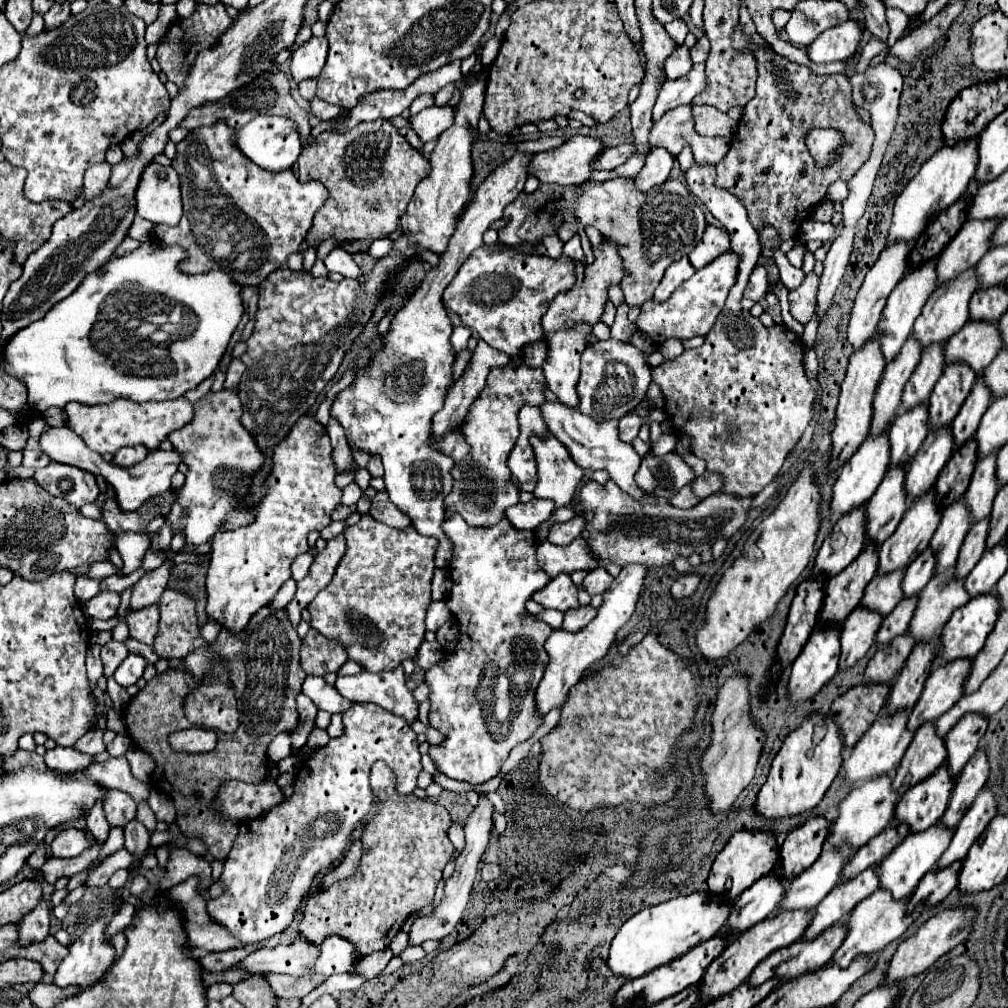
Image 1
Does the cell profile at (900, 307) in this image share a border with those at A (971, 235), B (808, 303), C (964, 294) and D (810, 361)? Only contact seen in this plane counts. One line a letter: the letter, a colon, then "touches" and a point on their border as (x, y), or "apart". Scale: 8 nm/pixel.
A: touches (936, 275)
B: apart
C: touches (921, 309)
D: apart

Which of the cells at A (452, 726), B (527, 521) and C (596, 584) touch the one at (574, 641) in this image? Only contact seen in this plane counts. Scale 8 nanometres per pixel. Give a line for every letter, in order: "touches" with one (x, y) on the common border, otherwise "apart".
A: touches (542, 676)
B: apart
C: touches (608, 587)

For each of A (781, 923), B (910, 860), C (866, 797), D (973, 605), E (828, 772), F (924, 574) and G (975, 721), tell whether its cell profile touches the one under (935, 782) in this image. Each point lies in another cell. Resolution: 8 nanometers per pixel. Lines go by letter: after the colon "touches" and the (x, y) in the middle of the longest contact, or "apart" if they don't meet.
A: apart
B: touches (925, 829)
C: touches (894, 810)
D: apart
E: apart
F: apart
G: touches (949, 770)

